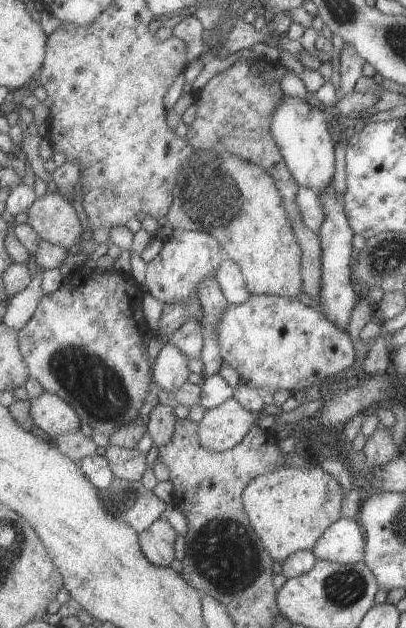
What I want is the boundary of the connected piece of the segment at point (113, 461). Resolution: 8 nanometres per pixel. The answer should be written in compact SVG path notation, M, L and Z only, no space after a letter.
M109 445L105 458L111 465L116 478L131 482L141 482L146 465L146 455L135 447L127 450Z

